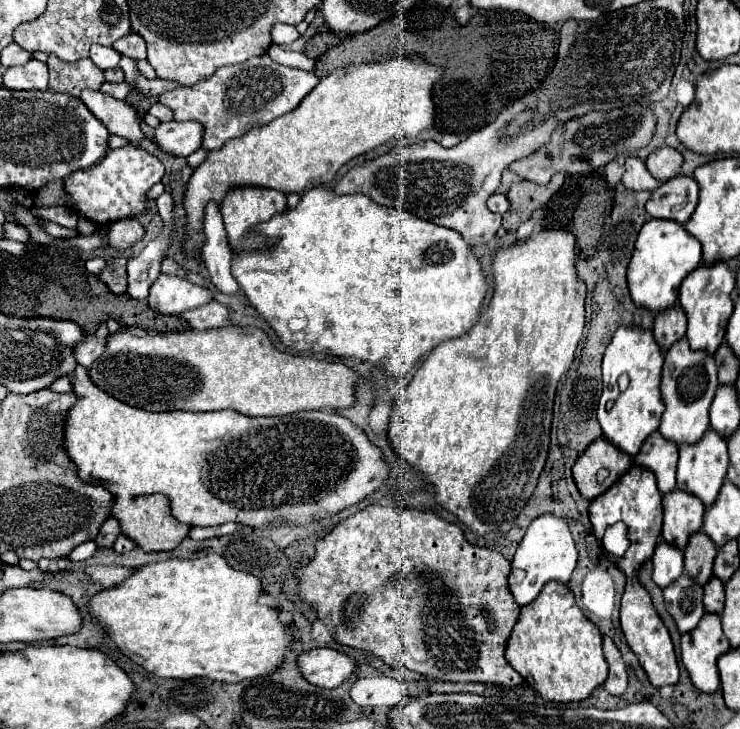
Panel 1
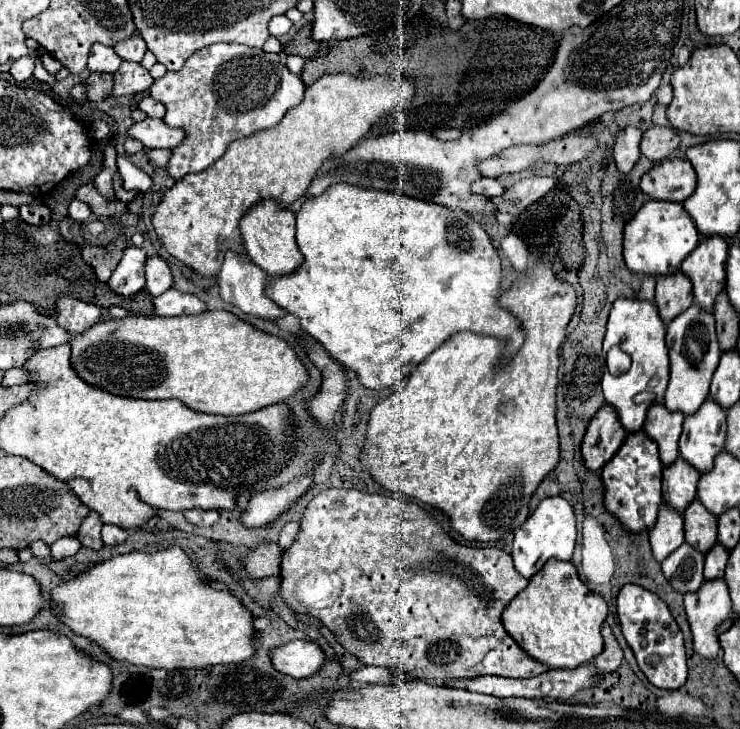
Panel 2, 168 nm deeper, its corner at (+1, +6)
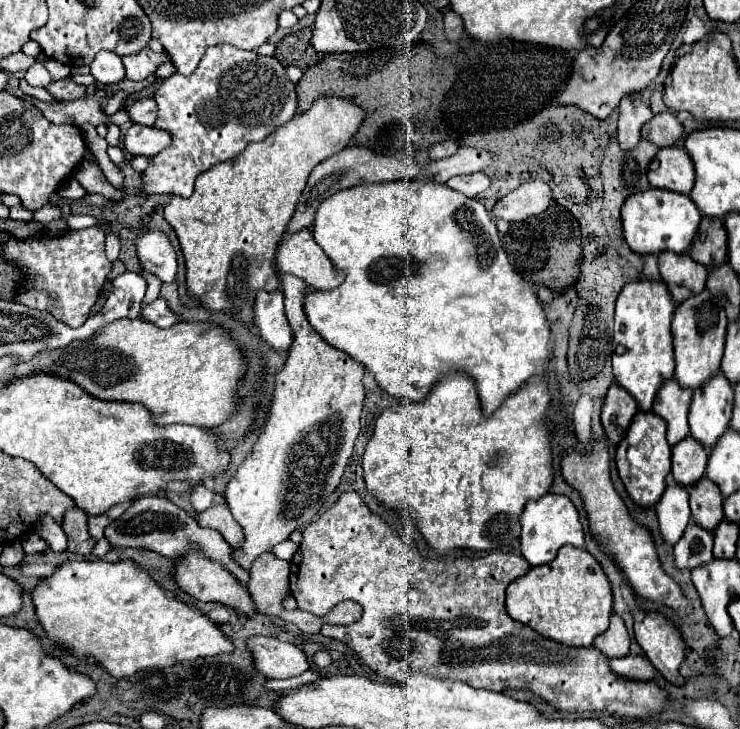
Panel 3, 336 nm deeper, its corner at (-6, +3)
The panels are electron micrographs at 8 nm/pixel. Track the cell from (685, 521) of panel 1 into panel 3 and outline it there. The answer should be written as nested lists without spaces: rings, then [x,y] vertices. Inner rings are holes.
[[[694,438],[682,440],[678,446],[672,448],[672,478],[676,484],[688,488],[696,484],[706,472],[708,454],[694,442]]]

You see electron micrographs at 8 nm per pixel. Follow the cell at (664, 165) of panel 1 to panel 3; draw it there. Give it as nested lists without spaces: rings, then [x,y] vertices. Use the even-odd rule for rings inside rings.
[[[672,112],[652,116],[646,128],[642,128],[642,138],[646,138],[648,142],[654,142],[658,148],[674,146],[682,136],[684,136],[684,128],[678,124]]]

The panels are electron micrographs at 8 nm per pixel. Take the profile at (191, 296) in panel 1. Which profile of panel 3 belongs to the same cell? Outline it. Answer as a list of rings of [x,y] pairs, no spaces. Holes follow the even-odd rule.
[[[150,230],[144,236],[134,238],[136,242],[136,254],[140,260],[140,266],[158,276],[162,282],[174,282],[176,278],[176,252],[170,244],[170,240],[158,232]]]

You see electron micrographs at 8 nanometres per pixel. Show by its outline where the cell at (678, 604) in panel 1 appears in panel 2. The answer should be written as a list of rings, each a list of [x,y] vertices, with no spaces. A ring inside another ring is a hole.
[[[689,543],[679,545],[663,563],[663,575],[671,581],[673,589],[681,593],[697,591],[703,583],[705,555]]]

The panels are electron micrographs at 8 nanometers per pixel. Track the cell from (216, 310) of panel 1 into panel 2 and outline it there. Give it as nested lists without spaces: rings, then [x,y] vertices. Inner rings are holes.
[[[165,291],[163,295],[153,299],[153,313],[155,315],[165,315],[165,317],[177,317],[177,315],[193,315],[193,313],[203,313],[205,303],[197,299],[195,295],[181,293],[181,291]]]

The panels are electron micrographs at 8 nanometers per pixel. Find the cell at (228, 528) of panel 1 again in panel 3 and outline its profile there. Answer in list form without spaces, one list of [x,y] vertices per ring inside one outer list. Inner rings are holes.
[[[196,486],[196,488],[192,490],[190,502],[192,502],[192,508],[194,508],[196,512],[208,510],[208,508],[214,504],[214,500],[216,500],[216,494],[214,494],[212,490],[208,490],[206,486]]]

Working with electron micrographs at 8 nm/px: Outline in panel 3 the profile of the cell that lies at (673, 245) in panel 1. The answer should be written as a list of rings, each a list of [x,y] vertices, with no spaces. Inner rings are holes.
[[[646,190],[642,194],[634,194],[626,206],[622,206],[622,226],[624,226],[624,240],[632,248],[632,252],[648,256],[648,254],[686,254],[694,242],[698,226],[702,222],[702,214],[690,196],[674,194],[664,190]]]

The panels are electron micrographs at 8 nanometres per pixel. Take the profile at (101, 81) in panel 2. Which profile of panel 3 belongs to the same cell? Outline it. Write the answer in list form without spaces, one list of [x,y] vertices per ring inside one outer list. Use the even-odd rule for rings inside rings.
[[[66,78],[66,80],[56,80],[56,82],[52,82],[46,90],[48,90],[54,98],[58,98],[58,100],[76,100],[76,98],[86,96],[86,86],[74,84],[70,78]]]

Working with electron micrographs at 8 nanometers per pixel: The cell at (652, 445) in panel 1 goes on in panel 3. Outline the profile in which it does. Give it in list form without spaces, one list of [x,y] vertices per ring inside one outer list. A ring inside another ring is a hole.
[[[674,380],[666,382],[662,390],[658,390],[658,398],[654,398],[652,412],[666,422],[668,428],[668,444],[676,446],[688,436],[688,410],[692,402],[690,390],[678,390]]]

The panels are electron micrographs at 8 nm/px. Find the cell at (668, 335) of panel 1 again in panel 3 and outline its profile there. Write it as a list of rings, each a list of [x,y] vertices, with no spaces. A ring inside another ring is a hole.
[[[660,254],[658,264],[662,282],[668,286],[668,292],[676,304],[700,294],[706,288],[706,268],[698,266],[698,262],[688,258],[688,254],[682,258],[674,258],[674,254]]]

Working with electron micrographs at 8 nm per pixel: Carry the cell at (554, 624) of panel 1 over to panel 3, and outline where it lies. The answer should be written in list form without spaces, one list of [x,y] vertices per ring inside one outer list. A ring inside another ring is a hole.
[[[564,546],[554,562],[530,568],[530,574],[526,574],[526,578],[518,578],[518,582],[512,582],[508,586],[506,610],[512,620],[522,622],[544,638],[550,638],[564,646],[590,648],[594,644],[594,638],[608,628],[608,620],[612,614],[612,586],[594,556],[590,556],[586,550],[574,550],[572,546]]]

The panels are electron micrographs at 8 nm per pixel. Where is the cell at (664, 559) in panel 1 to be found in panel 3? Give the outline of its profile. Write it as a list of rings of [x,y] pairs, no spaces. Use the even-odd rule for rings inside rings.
[[[668,480],[668,486],[660,502],[656,504],[656,516],[658,516],[662,540],[674,546],[684,536],[690,524],[688,490],[678,490],[678,486],[674,486],[674,482]]]

